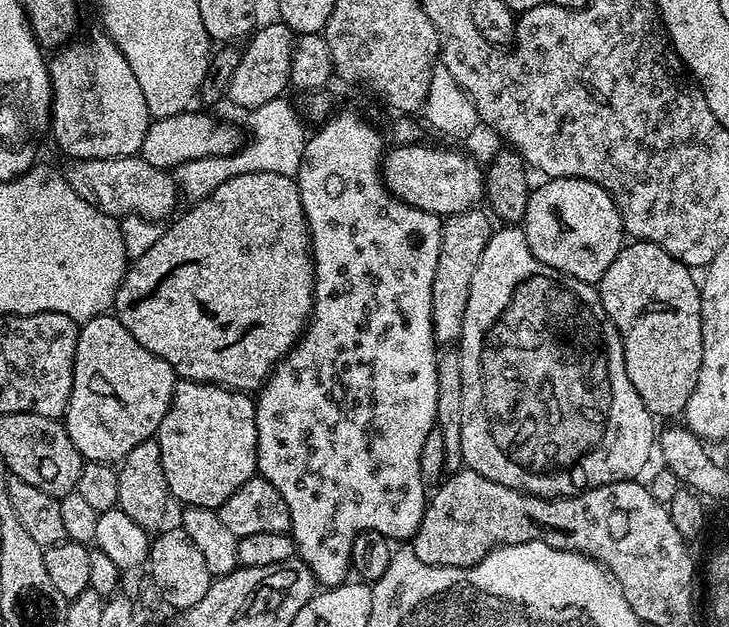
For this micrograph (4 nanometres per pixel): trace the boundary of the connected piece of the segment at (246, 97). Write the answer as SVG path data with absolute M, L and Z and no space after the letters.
M279 22L259 28L257 27L251 33L250 39L243 45L240 61L234 67L234 74L230 78L226 95L228 100L232 99L238 107L246 108L245 110L256 109L270 102L271 99L283 97L286 92L284 87L289 87L292 74L292 49L294 47L292 29Z

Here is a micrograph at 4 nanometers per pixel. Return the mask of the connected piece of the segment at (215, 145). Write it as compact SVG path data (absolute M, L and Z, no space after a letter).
M192 111L178 112L161 120L153 119L146 130L146 138L142 138L139 156L150 162L152 166L176 170L192 159L239 152L242 139L240 140L240 132L234 125L219 124L214 117L207 116L204 112Z

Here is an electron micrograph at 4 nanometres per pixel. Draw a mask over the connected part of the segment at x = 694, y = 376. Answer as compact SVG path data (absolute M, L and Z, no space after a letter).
M632 240L625 243L610 262L598 285L604 316L616 327L624 343L624 372L633 390L640 395L639 403L660 416L676 416L685 411L687 400L698 380L699 367L702 366L700 284L697 277L695 280L692 276L695 276L693 269L666 254L662 246L645 240Z

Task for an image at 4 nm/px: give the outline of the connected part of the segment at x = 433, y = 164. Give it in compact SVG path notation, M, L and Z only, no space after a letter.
M423 142L389 147L382 157L382 179L389 192L402 202L435 212L441 218L453 212L466 212L484 200L481 165L452 148L427 148Z

